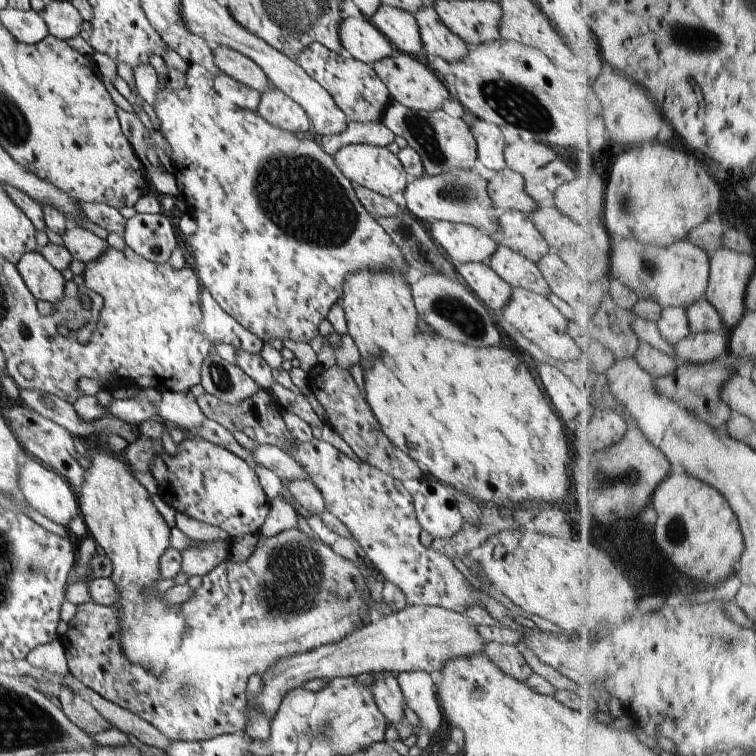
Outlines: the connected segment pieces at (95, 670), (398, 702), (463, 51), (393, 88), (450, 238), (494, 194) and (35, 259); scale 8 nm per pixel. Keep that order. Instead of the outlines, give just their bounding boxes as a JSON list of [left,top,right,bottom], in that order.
[[60,528,376,742],[370,674,405,725],[414,6,468,63],[372,52,450,112],[430,221,498,267],[489,168,541,214],[15,252,67,306]]

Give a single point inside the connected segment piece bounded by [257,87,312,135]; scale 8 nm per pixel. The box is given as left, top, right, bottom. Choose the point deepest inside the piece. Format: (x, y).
(275, 107)

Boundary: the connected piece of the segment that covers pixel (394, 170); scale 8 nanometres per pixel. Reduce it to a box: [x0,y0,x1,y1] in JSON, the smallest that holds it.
[332,144,407,197]

